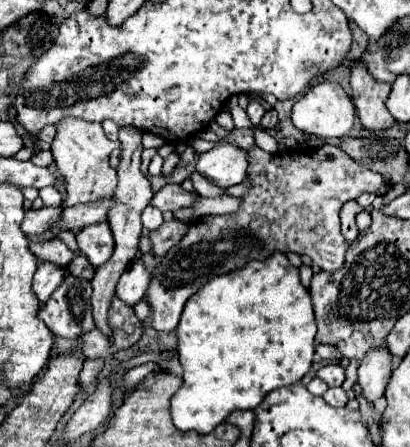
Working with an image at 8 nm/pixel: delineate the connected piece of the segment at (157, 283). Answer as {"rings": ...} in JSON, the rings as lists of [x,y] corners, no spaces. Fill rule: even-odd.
{"rings":[[[326,144],[314,152],[302,150],[302,152],[280,152],[280,154],[268,154],[260,148],[250,148],[248,150],[248,178],[250,178],[250,188],[240,198],[242,204],[236,212],[224,214],[224,216],[204,216],[196,220],[192,226],[188,226],[186,236],[176,246],[172,246],[172,250],[168,250],[168,254],[154,268],[154,274],[150,278],[148,292],[144,298],[152,310],[154,330],[174,332],[184,304],[210,278],[238,270],[250,260],[264,260],[276,250],[284,254],[286,252],[294,252],[300,256],[306,254],[322,270],[336,272],[344,264],[344,254],[348,250],[348,242],[344,240],[340,232],[340,220],[338,220],[340,208],[344,206],[344,202],[354,200],[364,192],[372,192],[372,194],[388,192],[388,182],[380,174],[360,166],[346,152],[342,152],[338,146],[332,146],[332,144]]]}

